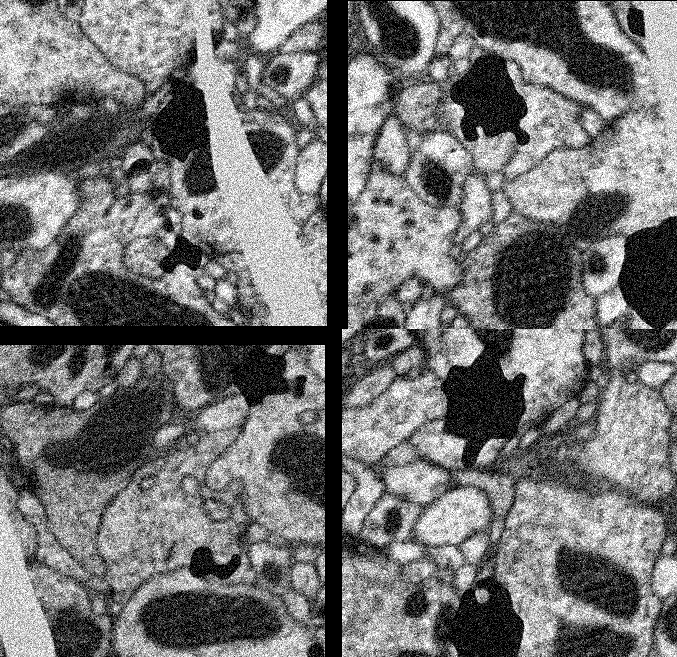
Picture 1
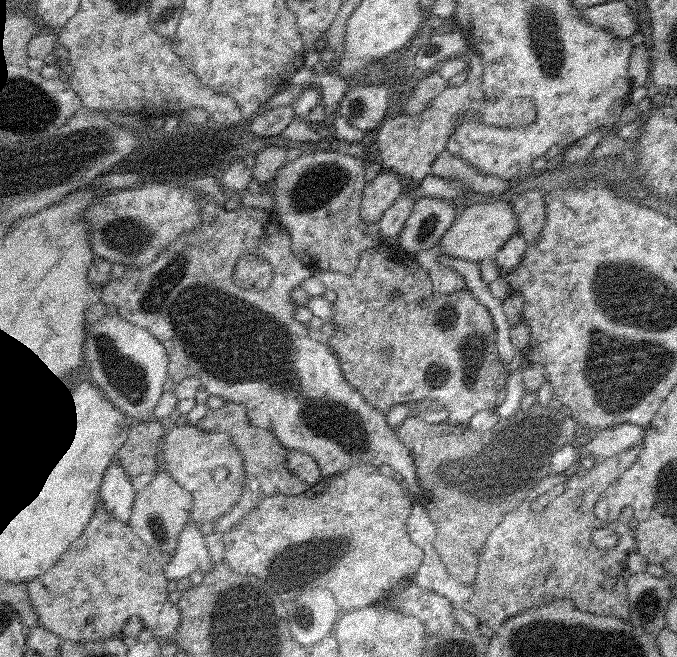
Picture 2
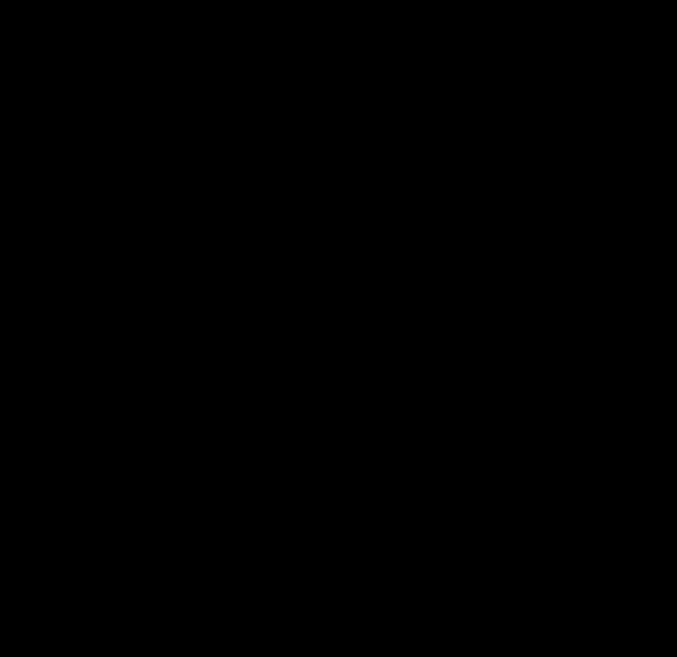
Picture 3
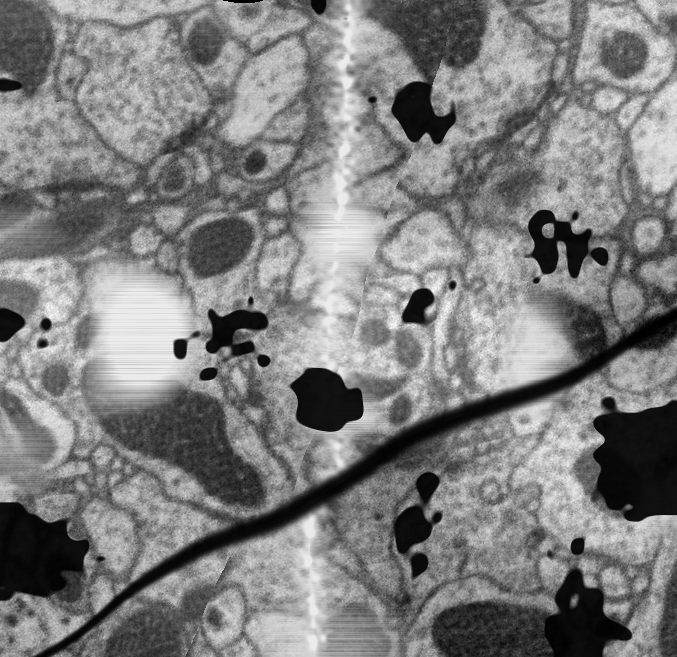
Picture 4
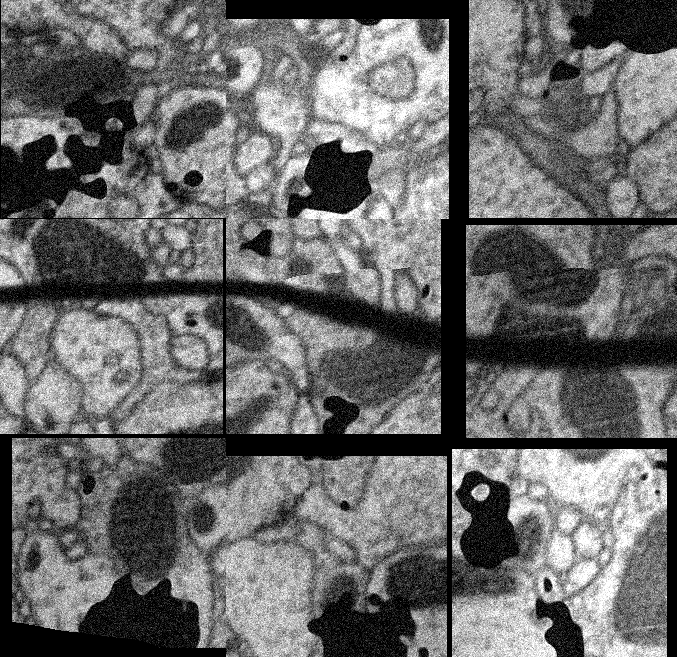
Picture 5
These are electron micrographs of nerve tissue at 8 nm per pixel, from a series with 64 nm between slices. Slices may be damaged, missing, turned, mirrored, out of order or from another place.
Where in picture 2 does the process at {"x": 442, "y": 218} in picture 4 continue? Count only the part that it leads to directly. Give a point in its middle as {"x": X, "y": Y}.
{"x": 481, "y": 233}

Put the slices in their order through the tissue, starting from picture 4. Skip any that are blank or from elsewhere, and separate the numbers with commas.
4, 1, 2, 5

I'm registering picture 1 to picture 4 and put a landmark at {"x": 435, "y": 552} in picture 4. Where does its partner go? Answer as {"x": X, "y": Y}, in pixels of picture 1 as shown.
{"x": 142, "y": 544}

